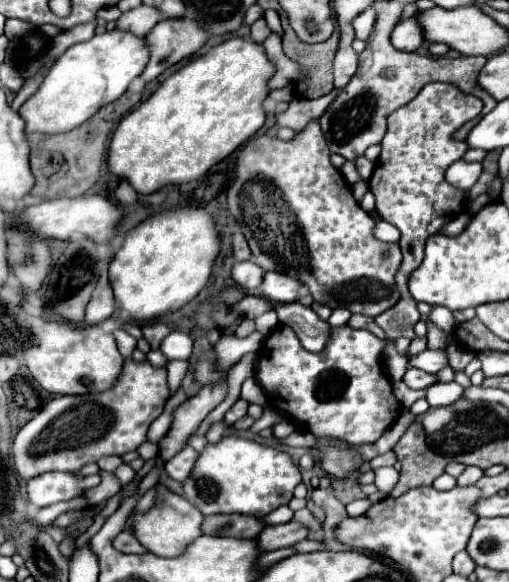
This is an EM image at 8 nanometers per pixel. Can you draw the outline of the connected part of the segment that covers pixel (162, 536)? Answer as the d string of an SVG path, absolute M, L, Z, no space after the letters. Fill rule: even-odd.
M157 484L156 489L157 494L152 508L146 510L146 512L132 514L132 534L136 536L136 540L148 552L152 552L156 556L172 558L172 556L182 554L184 546L190 544L194 538L198 538L202 534L200 532L200 524L202 524L204 516L190 502L186 502L182 496L174 494L164 485Z

